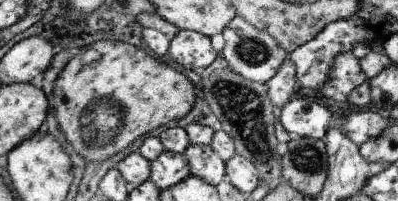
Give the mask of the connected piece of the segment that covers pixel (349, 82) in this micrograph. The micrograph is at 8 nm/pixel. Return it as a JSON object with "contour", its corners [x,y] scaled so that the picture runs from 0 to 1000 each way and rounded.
{"contour":[[[884,259],[842,274],[837,333],[827,333],[827,393],[807,423],[804,458],[817,483],[859,522],[872,512],[872,473],[889,433],[920,398],[902,313]]]}

